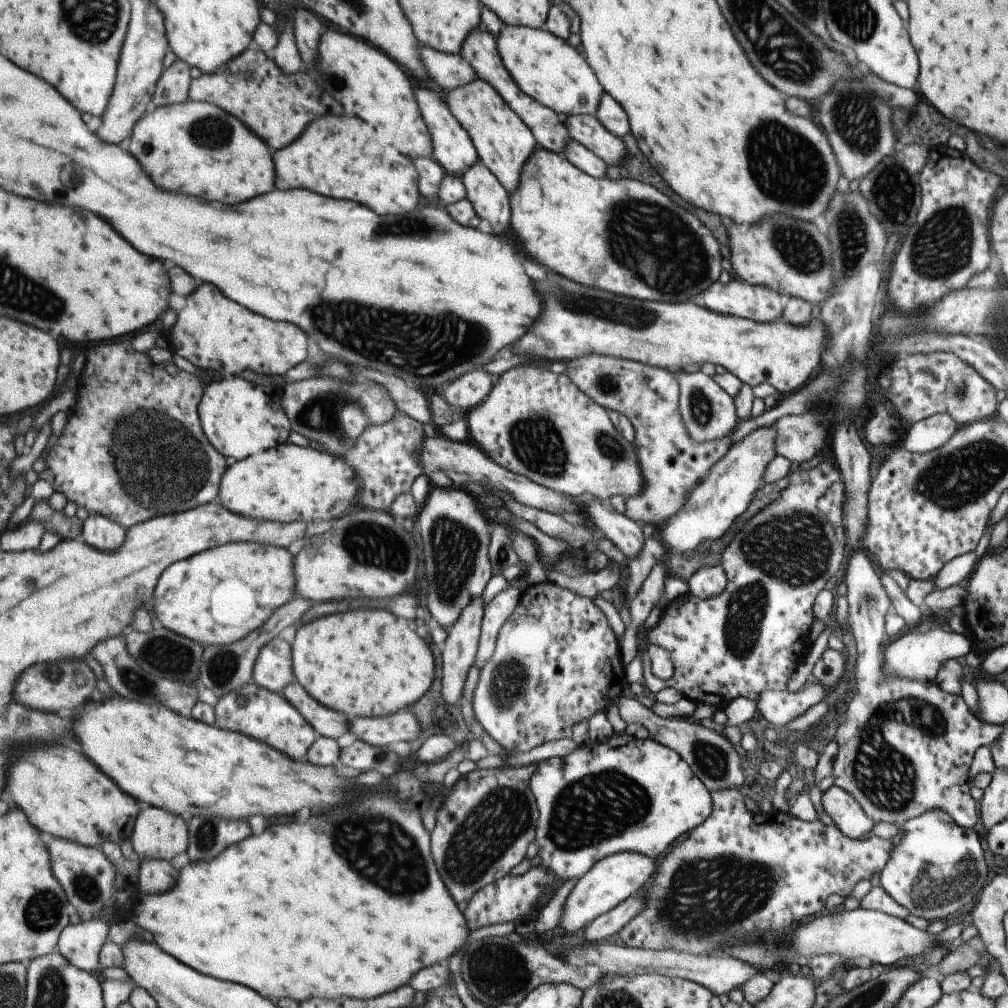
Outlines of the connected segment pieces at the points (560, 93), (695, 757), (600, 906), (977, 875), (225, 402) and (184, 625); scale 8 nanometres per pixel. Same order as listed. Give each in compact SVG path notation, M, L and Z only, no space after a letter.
M505 25L498 34L494 38L497 54L521 92L558 116L594 116L601 86L585 60L571 46L540 28Z
M619 696L617 700L618 713L626 724L637 723L644 726L650 733L649 738L655 742L674 750L687 763L689 770L703 783L709 791L722 789L738 789L746 786L741 773L741 757L731 742L712 729L707 729L687 716L667 719L661 718L650 708L641 705L635 699Z
M625 851L603 857L593 864L582 877L578 878L574 888L564 900L557 925L566 932L577 932L587 922L591 922L604 912L609 912L617 904L621 904L625 898L633 896L641 886L649 882L655 870L654 860L641 853Z
M932 810L905 821L890 840L891 850L887 862L879 872L879 885L887 896L891 896L909 914L923 920L945 918L959 908L967 906L987 883L987 869L983 848L973 829L958 827L950 816L940 810Z
M229 375L204 388L198 408L209 444L225 458L243 460L259 450L269 450L287 440L290 424L280 403L281 392L271 385L255 384Z
M253 542L223 544L201 554L195 553L193 558L175 562L161 572L153 592L155 618L166 629L202 646L237 642L257 630L276 608L284 605L294 595L293 559L285 548Z

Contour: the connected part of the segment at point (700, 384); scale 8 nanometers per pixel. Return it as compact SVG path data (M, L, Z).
M672 370L678 386L678 409L685 425L687 434L694 441L719 441L727 437L736 423L736 410L733 399L712 379L700 370L680 371Z

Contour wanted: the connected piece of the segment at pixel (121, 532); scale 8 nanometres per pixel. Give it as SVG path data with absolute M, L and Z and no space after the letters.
M93 513L83 522L83 538L95 548L115 550L125 540L127 530L101 513Z

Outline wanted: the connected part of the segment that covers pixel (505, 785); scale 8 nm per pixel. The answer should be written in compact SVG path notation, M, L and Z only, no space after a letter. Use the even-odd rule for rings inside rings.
M528 765L522 767L511 767L505 766L491 766L487 768L475 768L471 772L460 777L450 788L449 793L445 794L443 802L439 805L436 810L435 817L435 828L431 830L431 856L433 856L433 862L435 862L435 868L439 872L439 878L443 880L445 888L449 890L449 894L453 896L455 902L469 901L469 898L481 890L484 886L489 883L496 881L497 879L503 878L508 874L511 868L515 868L521 860L525 858L525 853L527 852L527 846L530 842L534 842L535 839L535 829L536 822L538 821L538 810L536 807L536 802L532 792L530 791L530 776L532 775L532 766Z

